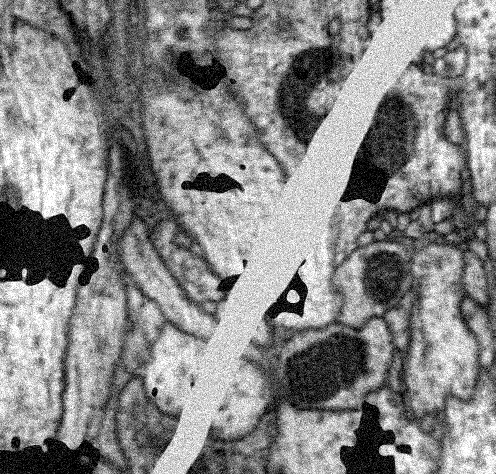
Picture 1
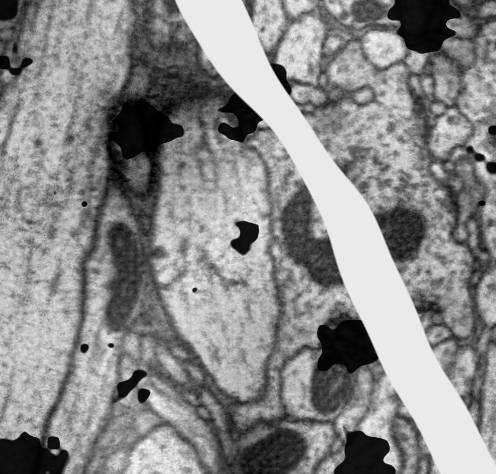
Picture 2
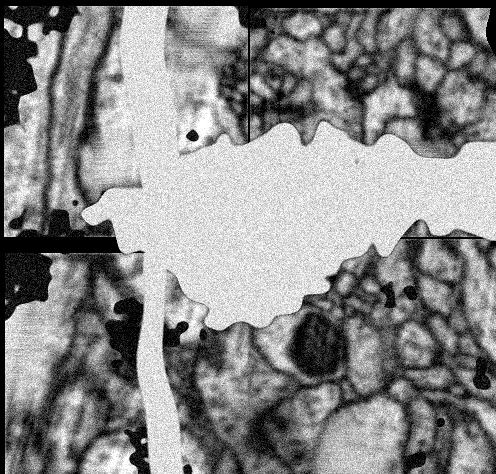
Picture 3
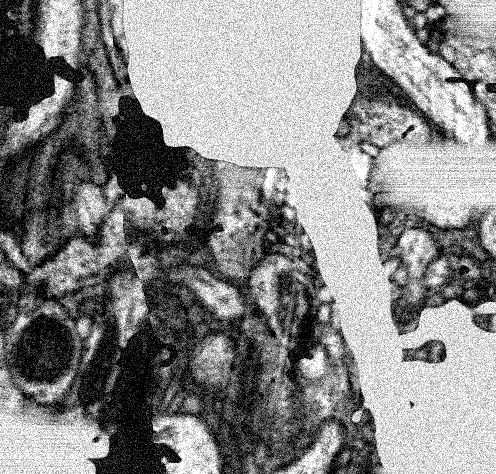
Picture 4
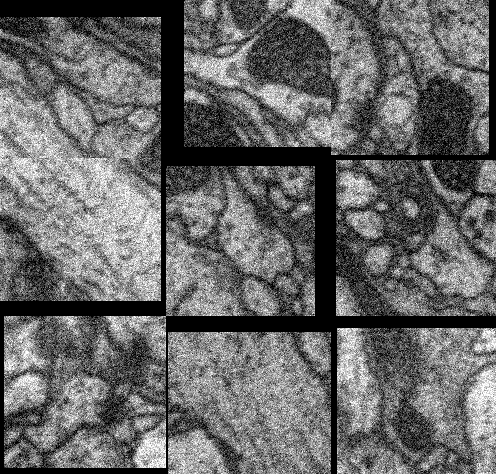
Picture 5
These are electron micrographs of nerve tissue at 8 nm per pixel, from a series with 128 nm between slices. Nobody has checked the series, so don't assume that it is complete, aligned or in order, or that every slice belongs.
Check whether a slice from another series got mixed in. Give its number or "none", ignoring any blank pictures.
none

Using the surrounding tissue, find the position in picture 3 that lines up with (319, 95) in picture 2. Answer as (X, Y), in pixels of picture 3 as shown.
(254, 80)

